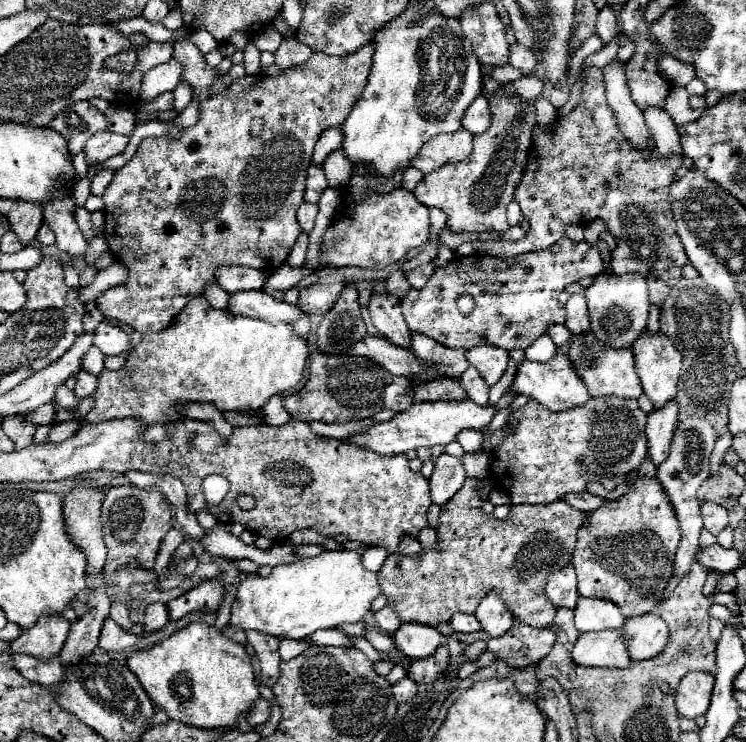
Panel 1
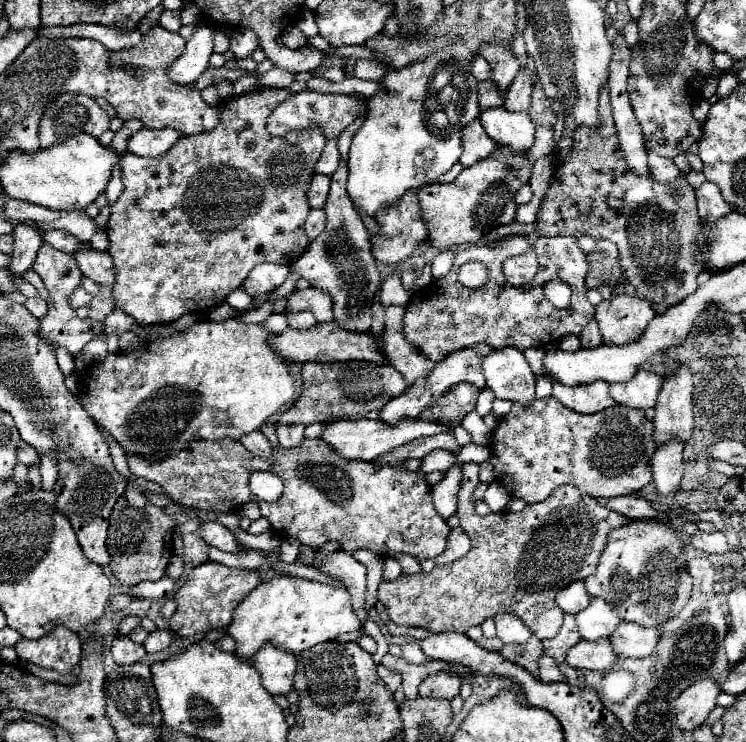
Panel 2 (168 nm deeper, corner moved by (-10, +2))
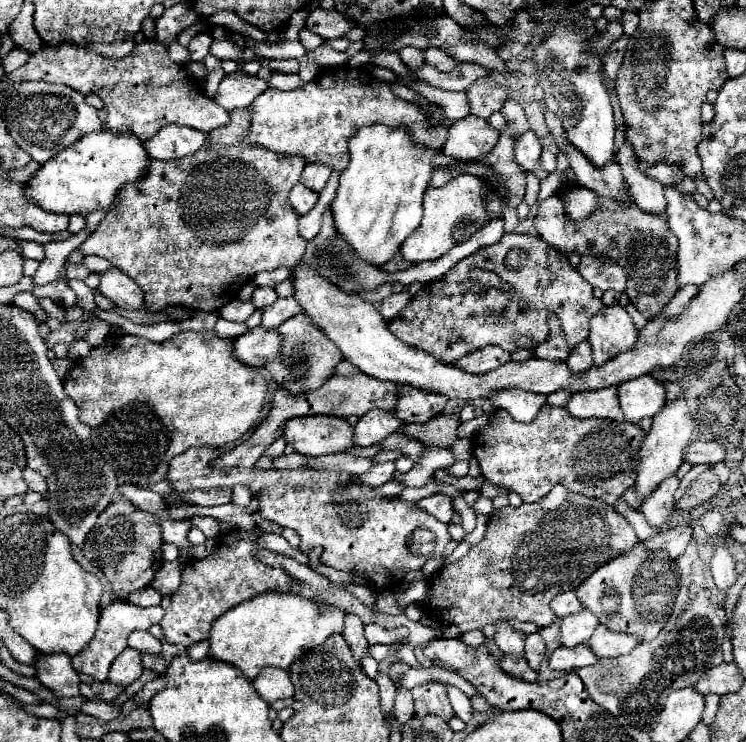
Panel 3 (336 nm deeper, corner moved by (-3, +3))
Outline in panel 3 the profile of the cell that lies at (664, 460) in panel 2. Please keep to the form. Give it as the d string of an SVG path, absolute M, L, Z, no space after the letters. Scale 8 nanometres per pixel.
M671 475L671 479L665 479L655 491L651 491L651 495L643 501L641 511L645 515L645 519L649 521L651 527L661 529L667 515L671 515L671 511L675 509L675 501L673 501L673 493L679 487L679 477Z

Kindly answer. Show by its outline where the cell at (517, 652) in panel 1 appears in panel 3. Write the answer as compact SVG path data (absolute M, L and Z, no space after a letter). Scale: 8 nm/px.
M503 655L501 657L501 669L517 679L523 679L523 681L537 681L537 673L529 667L527 659L521 657L521 659L511 659L511 655Z

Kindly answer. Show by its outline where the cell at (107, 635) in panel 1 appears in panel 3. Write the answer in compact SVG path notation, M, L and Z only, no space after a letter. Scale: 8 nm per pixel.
M127 647L123 649L117 659L113 661L111 669L109 669L109 679L115 683L115 685L121 685L121 687L127 687L131 685L135 679L139 679L143 673L143 663L141 663L141 653Z

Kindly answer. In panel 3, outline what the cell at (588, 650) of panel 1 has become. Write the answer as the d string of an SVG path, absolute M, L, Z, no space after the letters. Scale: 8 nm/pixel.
M579 643L575 647L563 647L561 645L549 657L549 667L557 669L557 671L571 671L571 669L595 665L597 661L599 661L599 657L585 643Z

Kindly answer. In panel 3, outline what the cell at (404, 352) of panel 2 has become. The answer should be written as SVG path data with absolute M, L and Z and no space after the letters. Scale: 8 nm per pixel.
M403 383L397 385L397 393L397 417L405 423L425 423L447 405L443 395L431 395L431 391L419 391L417 387L403 387Z

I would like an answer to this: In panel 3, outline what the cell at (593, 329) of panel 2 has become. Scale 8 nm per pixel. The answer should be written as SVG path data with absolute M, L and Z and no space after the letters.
M589 341L579 343L579 347L575 347L575 351L571 351L571 355L567 359L567 365L571 367L573 373L581 373L581 371L589 369L591 363L593 363L593 359L591 359L591 345L589 345Z

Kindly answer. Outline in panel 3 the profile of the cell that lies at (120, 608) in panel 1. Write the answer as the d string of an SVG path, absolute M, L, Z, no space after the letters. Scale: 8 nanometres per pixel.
M133 631L129 635L129 647L143 651L143 653L161 653L161 641L149 635L147 631Z

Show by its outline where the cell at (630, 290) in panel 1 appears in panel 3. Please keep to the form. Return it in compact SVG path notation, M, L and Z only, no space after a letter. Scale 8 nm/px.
M619 303L603 307L591 319L589 341L593 347L593 363L603 365L621 351L627 351L637 341L637 327L631 315Z

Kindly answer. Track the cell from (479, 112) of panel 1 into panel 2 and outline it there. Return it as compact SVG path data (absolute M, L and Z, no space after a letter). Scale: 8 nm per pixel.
M502 106L488 108L480 114L482 126L498 144L510 148L514 154L528 152L534 144L536 126L526 112L508 112Z

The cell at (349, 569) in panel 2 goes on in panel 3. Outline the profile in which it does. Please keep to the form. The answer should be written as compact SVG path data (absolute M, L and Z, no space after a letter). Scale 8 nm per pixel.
M347 613L345 615L345 629L343 629L343 637L345 641L351 645L355 659L361 663L361 659L365 657L365 649L367 649L367 641L363 635L363 627L365 623L361 621L359 615L355 613Z

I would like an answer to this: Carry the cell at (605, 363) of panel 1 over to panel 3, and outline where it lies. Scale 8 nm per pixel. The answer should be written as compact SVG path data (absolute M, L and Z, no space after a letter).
M651 375L631 379L617 387L625 421L639 423L643 417L653 417L665 405L663 385Z

